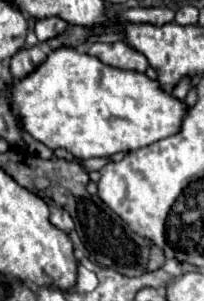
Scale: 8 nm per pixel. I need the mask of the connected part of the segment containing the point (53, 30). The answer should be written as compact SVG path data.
M56 16L36 22L36 36L38 36L38 40L42 44L48 42L48 40L52 40L52 38L62 36L66 30L68 30L68 24L62 18L56 18Z

